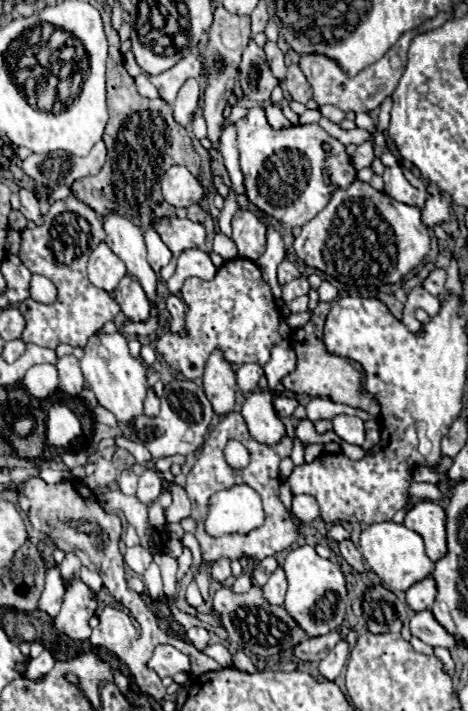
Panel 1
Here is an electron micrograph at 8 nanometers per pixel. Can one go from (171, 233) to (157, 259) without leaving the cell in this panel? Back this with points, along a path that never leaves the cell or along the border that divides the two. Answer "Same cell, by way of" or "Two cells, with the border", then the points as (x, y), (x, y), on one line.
Two cells, with the border (152, 226), (156, 233), (159, 233), (166, 247), (169, 247), (170, 251), (173, 252), (171, 261), (158, 274)

